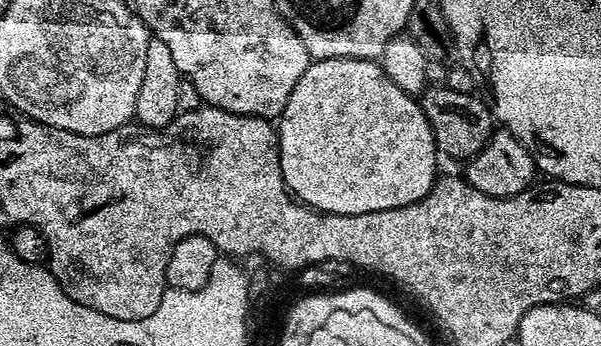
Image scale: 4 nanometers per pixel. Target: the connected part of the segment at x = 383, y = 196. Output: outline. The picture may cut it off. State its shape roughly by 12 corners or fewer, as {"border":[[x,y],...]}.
{"border":[[312,60],[284,187],[353,216],[438,179],[419,99],[374,60]]}

